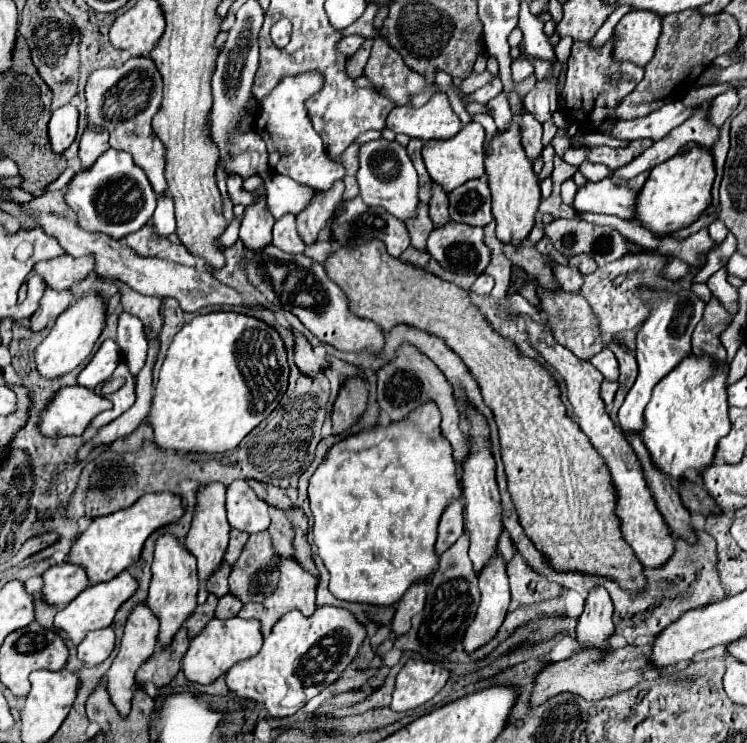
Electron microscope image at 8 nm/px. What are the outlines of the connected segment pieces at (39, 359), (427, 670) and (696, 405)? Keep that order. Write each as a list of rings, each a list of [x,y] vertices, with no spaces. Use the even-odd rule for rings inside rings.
[[[89,293],[89,295],[79,297],[69,309],[65,309],[57,317],[49,335],[35,349],[35,365],[37,365],[39,375],[45,379],[57,379],[57,377],[63,377],[65,373],[73,371],[77,365],[81,365],[91,355],[93,345],[99,339],[103,327],[105,327],[103,299],[97,293]]]
[[[407,661],[397,675],[393,701],[389,707],[397,713],[415,709],[433,699],[445,687],[447,679],[449,671],[445,671],[443,665],[427,661]]]
[[[689,355],[653,389],[653,397],[645,409],[645,429],[641,439],[653,465],[677,483],[687,479],[689,469],[701,477],[703,469],[713,463],[719,439],[731,429],[725,387],[727,371],[727,365],[715,367],[709,357]]]

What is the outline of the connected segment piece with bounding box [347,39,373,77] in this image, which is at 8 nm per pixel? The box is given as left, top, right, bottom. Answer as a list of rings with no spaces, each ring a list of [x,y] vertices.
[[[369,39],[353,57],[347,59],[347,73],[349,73],[351,77],[361,77],[361,75],[363,75],[365,63],[367,63],[367,59],[369,59],[371,45],[373,45],[373,39]]]

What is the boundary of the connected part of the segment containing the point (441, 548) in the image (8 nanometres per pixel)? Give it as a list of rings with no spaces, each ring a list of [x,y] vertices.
[[[455,501],[445,509],[439,521],[439,539],[435,545],[437,553],[439,555],[445,553],[461,535],[463,535],[463,509],[461,509],[461,503]]]

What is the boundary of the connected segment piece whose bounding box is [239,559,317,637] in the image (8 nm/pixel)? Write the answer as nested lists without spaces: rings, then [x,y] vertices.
[[[281,559],[281,565],[279,565],[279,571],[281,571],[281,581],[279,581],[279,587],[263,601],[263,605],[243,605],[243,609],[239,611],[239,617],[241,619],[257,619],[261,623],[261,633],[263,637],[267,637],[273,629],[273,625],[289,611],[297,609],[305,615],[313,615],[315,611],[315,589],[317,589],[317,579],[307,573],[295,559]]]

